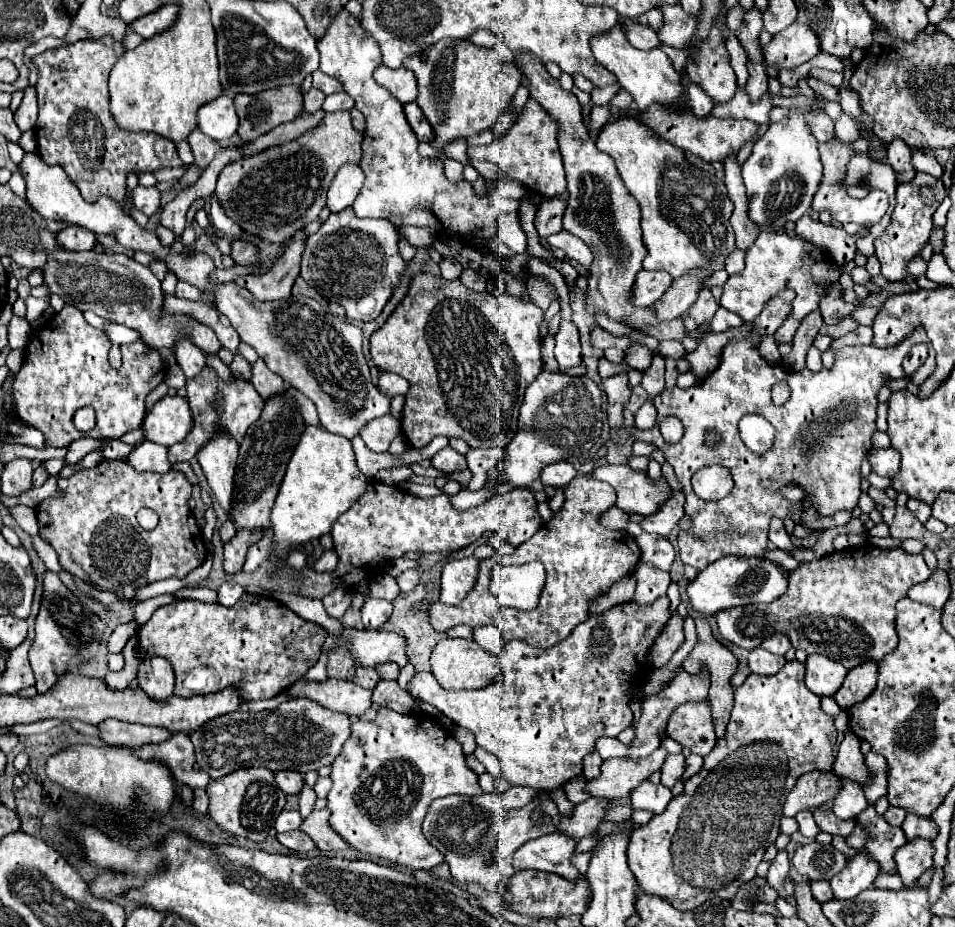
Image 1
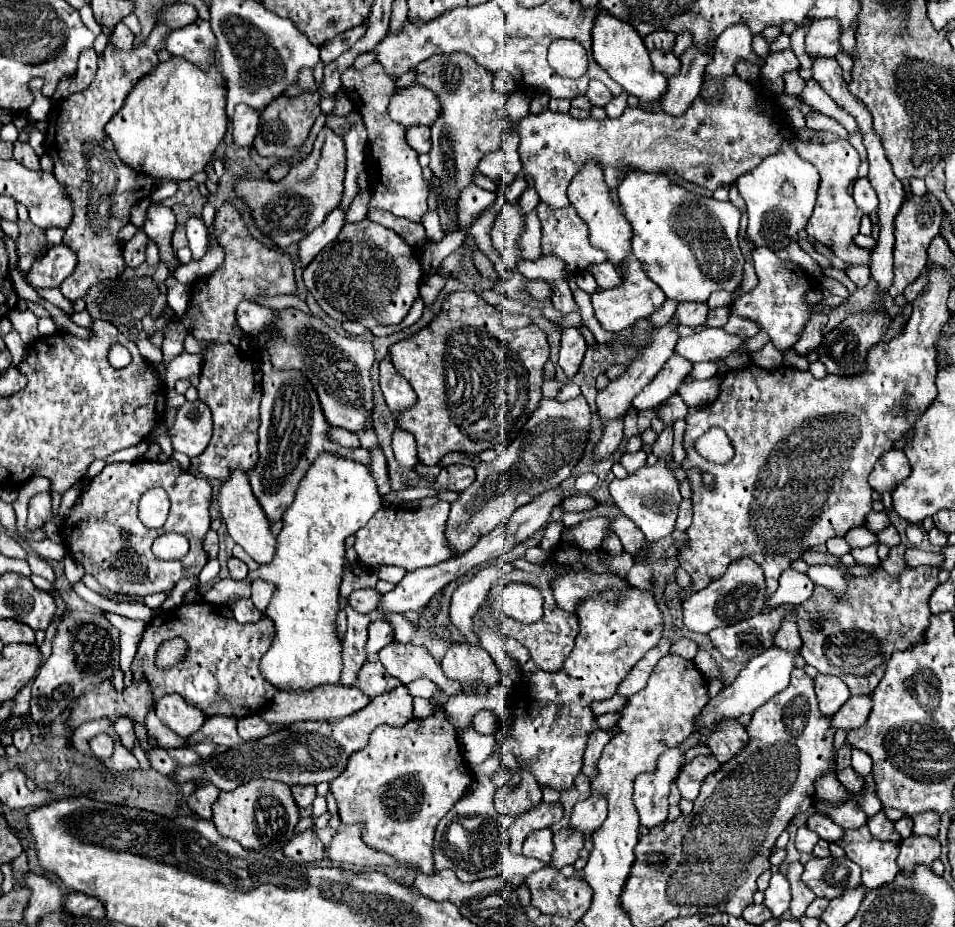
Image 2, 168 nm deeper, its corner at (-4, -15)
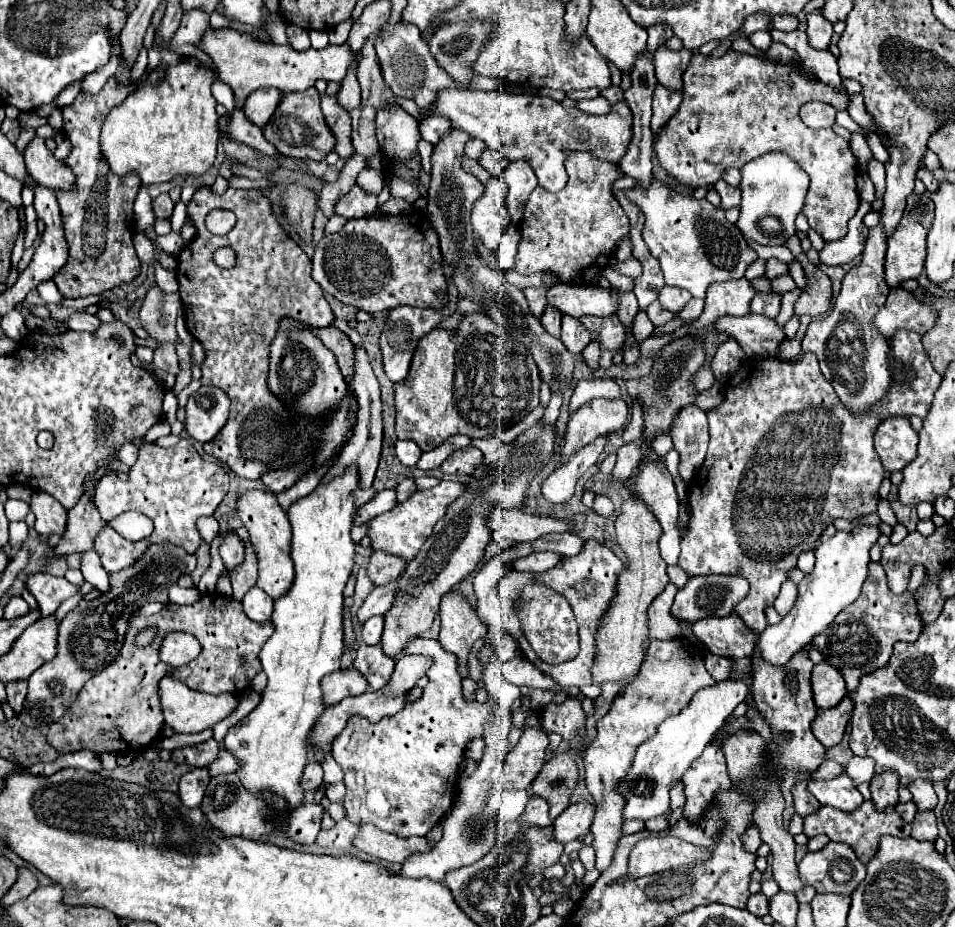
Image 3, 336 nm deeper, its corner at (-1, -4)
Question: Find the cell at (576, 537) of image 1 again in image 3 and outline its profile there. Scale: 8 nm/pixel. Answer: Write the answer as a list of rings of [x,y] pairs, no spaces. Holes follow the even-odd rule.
[[[537,585],[527,587],[523,591],[523,605],[519,605],[517,614],[523,625],[525,637],[529,639],[531,647],[545,663],[557,665],[557,663],[565,663],[565,661],[577,657],[577,653],[579,653],[577,623],[575,623],[573,611],[567,605],[567,601],[563,601],[563,597],[559,597],[555,591],[543,589]]]

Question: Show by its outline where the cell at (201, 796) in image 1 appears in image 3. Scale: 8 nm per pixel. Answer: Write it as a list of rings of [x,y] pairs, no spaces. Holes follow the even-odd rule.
[[[193,769],[179,779],[179,797],[185,807],[199,807],[209,779],[209,769]]]

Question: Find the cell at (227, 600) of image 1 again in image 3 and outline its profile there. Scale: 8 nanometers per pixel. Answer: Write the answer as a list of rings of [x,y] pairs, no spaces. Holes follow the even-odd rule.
[[[253,587],[245,597],[243,597],[243,611],[247,613],[249,619],[257,621],[257,623],[267,623],[271,621],[271,613],[273,613],[273,599],[263,593],[259,587]]]

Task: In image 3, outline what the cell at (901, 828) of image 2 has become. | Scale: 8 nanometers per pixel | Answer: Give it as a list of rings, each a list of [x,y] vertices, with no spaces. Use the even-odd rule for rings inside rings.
[[[907,801],[907,803],[897,803],[897,813],[901,813],[901,817],[907,821],[907,823],[913,823],[913,817],[917,813],[917,805],[913,801]]]

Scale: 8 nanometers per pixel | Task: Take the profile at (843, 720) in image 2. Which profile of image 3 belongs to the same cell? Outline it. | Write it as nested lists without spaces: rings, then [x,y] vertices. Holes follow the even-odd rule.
[[[845,697],[837,707],[819,711],[815,721],[811,721],[811,729],[819,739],[819,743],[829,749],[841,743],[849,717],[851,717],[851,699]]]

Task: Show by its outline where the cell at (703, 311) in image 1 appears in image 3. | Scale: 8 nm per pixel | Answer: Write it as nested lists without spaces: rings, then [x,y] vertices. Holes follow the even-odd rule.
[[[665,285],[661,291],[659,291],[659,303],[667,309],[667,311],[673,311],[677,313],[679,309],[683,309],[683,305],[687,305],[687,301],[691,299],[691,295],[683,289],[677,289],[677,287],[669,287]]]

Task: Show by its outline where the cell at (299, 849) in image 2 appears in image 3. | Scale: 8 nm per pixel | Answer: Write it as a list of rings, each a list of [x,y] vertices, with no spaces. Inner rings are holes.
[[[319,803],[299,805],[289,817],[287,837],[297,843],[303,843],[303,845],[313,845],[319,829],[321,829],[323,813],[325,813],[325,809]]]

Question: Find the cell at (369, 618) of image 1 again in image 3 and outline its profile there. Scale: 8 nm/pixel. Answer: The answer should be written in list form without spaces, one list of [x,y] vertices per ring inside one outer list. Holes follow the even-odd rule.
[[[371,617],[363,623],[361,627],[361,639],[367,645],[377,645],[381,641],[381,633],[383,633],[383,617]]]

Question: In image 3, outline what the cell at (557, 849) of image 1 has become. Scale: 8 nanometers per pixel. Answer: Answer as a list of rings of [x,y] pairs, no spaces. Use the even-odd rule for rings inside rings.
[[[531,793],[529,795],[529,803],[527,803],[527,807],[525,807],[525,811],[523,811],[523,815],[519,819],[523,823],[533,823],[533,825],[539,825],[539,827],[549,827],[551,825],[549,803],[543,797]]]

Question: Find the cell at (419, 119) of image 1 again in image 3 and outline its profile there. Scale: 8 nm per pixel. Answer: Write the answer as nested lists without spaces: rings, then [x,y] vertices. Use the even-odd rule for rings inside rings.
[[[441,115],[425,117],[419,125],[421,125],[421,127],[419,127],[421,137],[423,137],[425,141],[429,141],[431,145],[437,145],[437,143],[451,131],[449,119],[445,119],[445,117],[441,117]]]

